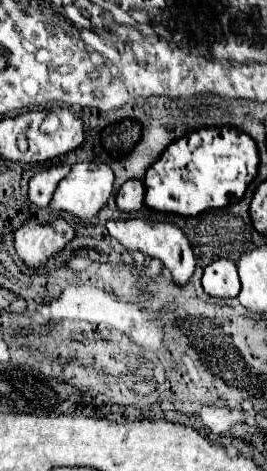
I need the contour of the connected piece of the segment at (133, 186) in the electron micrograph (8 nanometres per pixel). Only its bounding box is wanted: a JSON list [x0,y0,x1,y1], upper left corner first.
[116,180,144,212]

